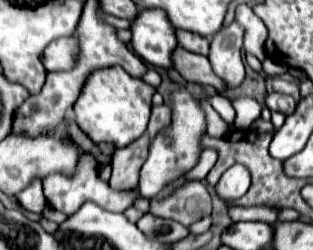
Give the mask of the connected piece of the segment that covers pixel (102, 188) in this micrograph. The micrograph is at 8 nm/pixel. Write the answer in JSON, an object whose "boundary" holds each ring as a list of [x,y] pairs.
{"boundary":[[[81,157],[79,165],[77,165],[77,171],[75,175],[67,177],[67,175],[61,175],[61,173],[53,173],[49,175],[45,181],[43,181],[43,191],[45,191],[45,199],[51,207],[63,211],[65,215],[73,215],[85,201],[93,201],[97,203],[99,207],[107,209],[107,211],[115,211],[115,213],[123,213],[127,207],[133,205],[133,199],[137,197],[137,193],[133,191],[115,191],[109,187],[109,183],[101,181],[99,179],[99,167],[93,159],[89,157]]]}

